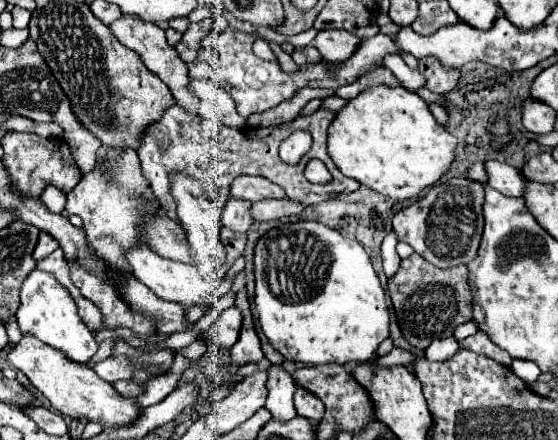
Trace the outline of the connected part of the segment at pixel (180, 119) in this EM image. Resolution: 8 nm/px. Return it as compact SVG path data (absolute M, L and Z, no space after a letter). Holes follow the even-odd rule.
M173 105L169 109L165 109L163 117L151 125L147 125L147 131L143 131L141 143L139 143L139 159L141 159L141 167L145 177L151 183L151 189L155 191L157 199L161 201L161 205L165 207L167 215L171 219L177 221L177 213L175 213L175 203L173 197L169 193L169 173L173 171L181 171L187 175L195 175L197 179L205 181L205 195L217 205L217 209L224 209L229 198L229 185L237 175L259 175L265 177L273 183L277 183L279 187L285 189L287 199L291 201L301 201L303 207L339 197L341 193L351 193L355 189L359 189L361 185L349 177L345 177L337 165L331 161L329 153L327 153L327 129L335 119L335 111L329 109L317 109L311 115L299 115L297 119L289 121L289 123L281 123L275 127L265 127L265 129L229 129L221 123L213 123L207 119L197 121L193 115L185 113L179 105ZM297 129L307 129L313 135L313 149L303 157L303 161L295 167L287 165L281 161L279 157L279 145L283 139L287 139L293 131ZM309 159L319 159L325 163L325 167L331 173L331 183L327 185L313 185L305 179L303 171ZM207 185L217 185L217 189L205 189Z

